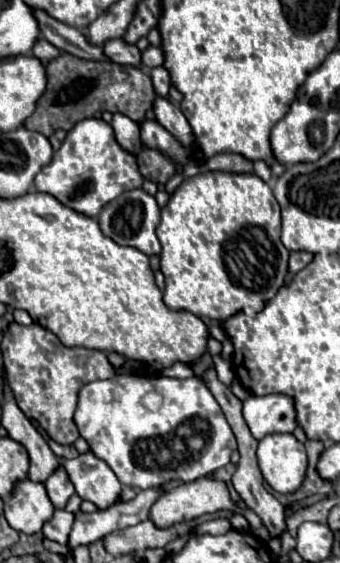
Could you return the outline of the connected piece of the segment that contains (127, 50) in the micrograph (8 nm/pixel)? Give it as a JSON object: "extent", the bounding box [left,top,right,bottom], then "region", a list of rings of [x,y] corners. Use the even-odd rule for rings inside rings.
{"extent":[104,38,142,68],"region":[[[122,38],[118,40],[110,40],[104,44],[104,52],[110,56],[112,62],[116,64],[128,64],[128,66],[136,66],[142,68],[142,54],[138,52],[136,46],[126,44]]]}

